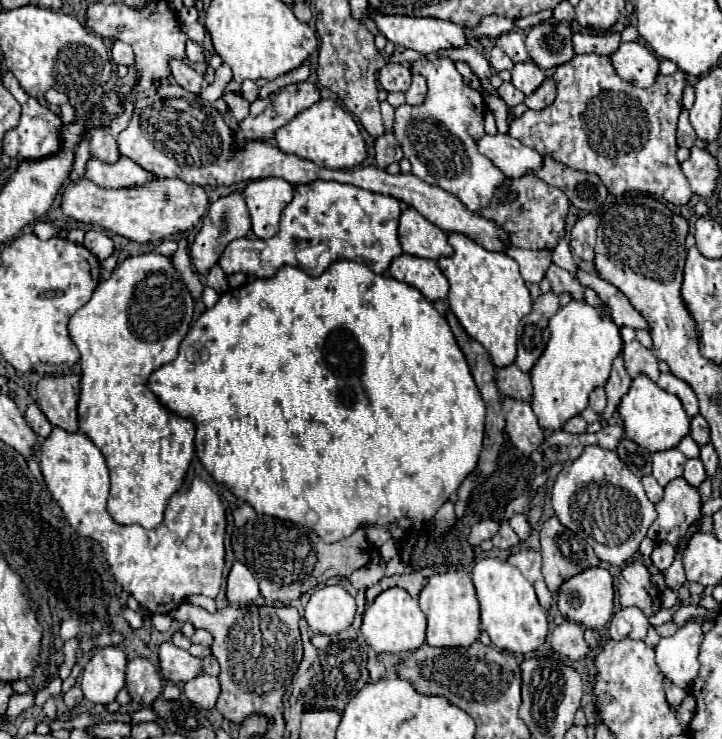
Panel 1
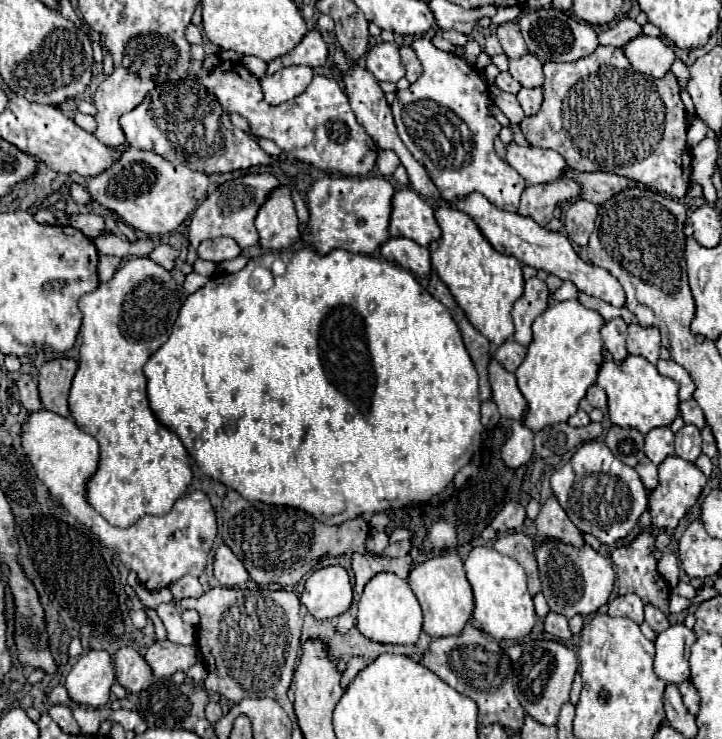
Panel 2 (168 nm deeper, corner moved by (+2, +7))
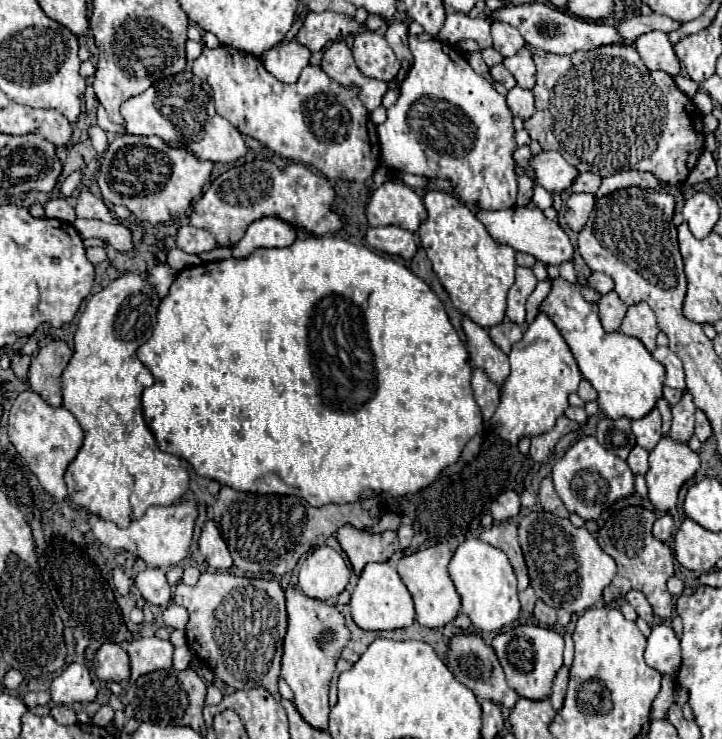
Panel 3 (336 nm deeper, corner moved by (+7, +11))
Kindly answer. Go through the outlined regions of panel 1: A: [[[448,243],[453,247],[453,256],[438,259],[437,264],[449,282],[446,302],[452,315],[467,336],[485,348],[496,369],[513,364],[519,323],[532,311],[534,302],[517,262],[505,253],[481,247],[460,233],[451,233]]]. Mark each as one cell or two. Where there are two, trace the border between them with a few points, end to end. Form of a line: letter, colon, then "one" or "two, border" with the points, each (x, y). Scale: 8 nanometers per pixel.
A: one

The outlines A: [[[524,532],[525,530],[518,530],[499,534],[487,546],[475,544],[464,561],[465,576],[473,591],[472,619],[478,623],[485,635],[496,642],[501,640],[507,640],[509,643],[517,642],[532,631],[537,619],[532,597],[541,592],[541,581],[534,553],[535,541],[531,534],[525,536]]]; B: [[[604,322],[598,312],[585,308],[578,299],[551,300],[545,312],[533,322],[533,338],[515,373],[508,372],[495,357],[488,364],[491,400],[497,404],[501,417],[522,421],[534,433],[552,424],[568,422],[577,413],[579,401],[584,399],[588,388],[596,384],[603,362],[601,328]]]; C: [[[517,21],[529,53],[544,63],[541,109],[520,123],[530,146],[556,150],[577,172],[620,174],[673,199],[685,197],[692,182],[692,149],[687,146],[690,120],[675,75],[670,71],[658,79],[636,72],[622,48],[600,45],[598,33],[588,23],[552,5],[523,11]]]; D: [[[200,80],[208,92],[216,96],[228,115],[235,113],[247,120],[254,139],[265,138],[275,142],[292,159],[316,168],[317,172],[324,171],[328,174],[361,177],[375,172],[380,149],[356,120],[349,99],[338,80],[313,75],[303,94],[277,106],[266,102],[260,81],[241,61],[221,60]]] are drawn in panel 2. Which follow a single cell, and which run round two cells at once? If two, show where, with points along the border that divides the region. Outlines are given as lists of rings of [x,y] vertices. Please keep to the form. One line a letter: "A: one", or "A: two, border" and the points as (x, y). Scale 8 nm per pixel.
A: two, border (490, 545), (504, 555), (508, 555), (520, 565), (527, 582), (527, 590), (532, 596)
B: two, border (514, 373), (518, 390), (526, 403), (522, 421)
C: two, border (600, 45), (589, 55), (575, 61), (559, 62), (549, 60), (543, 62)
D: one

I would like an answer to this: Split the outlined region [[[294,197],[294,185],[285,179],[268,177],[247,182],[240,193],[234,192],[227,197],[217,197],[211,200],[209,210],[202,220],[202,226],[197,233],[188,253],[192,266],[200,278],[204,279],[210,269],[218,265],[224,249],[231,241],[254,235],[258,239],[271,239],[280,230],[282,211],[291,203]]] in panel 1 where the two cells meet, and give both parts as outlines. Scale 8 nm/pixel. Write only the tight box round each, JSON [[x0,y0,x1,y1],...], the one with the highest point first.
[[240,177,294,239],[188,192,252,279]]

